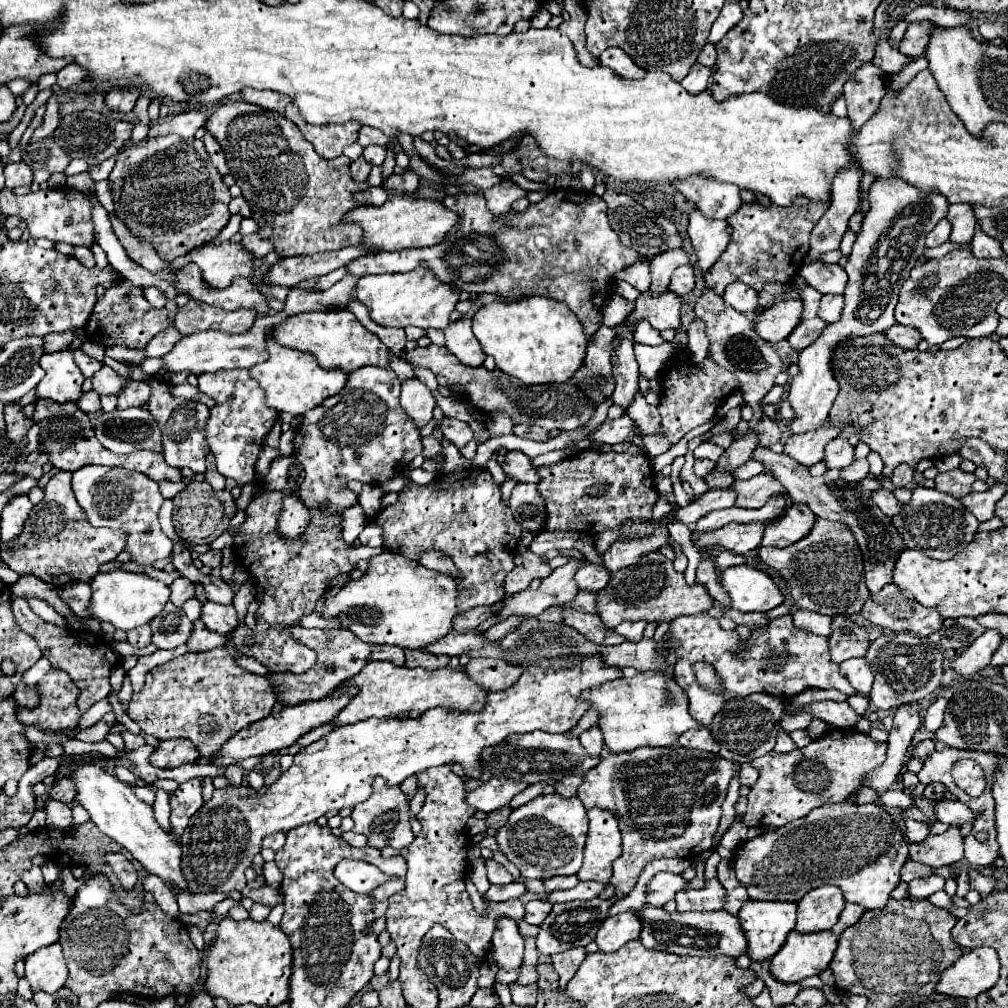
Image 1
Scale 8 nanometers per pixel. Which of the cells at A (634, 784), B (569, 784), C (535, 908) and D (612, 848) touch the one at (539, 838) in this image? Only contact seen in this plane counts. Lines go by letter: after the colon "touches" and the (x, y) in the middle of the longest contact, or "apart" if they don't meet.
A: touches (581, 802)
B: touches (564, 796)
C: apart
D: touches (585, 842)

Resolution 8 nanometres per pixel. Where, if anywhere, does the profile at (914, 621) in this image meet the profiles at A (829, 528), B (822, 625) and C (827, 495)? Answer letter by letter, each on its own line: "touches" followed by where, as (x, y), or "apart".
A: touches (864, 604)
B: apart
C: touches (881, 588)

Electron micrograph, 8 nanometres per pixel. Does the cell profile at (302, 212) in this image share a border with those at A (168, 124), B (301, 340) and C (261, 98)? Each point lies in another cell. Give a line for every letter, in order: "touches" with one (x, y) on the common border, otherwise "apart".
A: touches (207, 119)
B: apart
C: touches (261, 105)

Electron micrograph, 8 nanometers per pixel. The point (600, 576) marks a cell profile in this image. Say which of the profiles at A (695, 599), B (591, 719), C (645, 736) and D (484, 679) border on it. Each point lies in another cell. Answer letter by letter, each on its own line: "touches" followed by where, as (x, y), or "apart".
A: touches (607, 583)
B: apart
C: apart
D: apart

